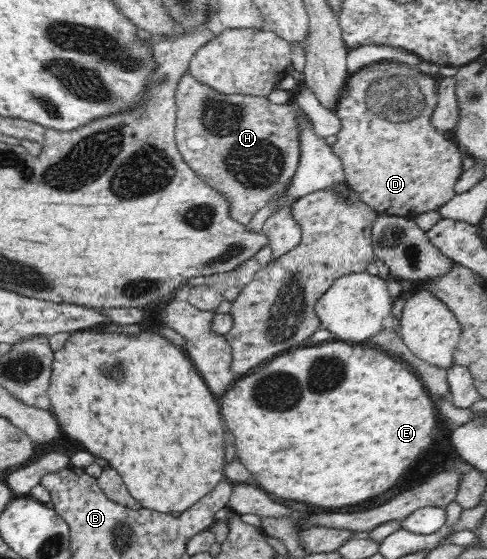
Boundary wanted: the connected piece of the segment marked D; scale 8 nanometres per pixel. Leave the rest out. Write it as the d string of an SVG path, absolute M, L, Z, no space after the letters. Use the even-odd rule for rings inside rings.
M383 61L382 63L362 68L349 77L345 93L342 95L340 103L338 103L336 111L336 114L338 114L338 117L342 121L342 129L337 134L338 139L336 143L332 145L332 150L338 154L338 158L342 159L344 170L346 170L346 176L348 176L350 186L354 193L356 193L358 198L360 198L368 207L374 209L378 214L388 214L396 217L415 219L418 215L428 213L428 211L438 212L440 207L444 207L446 202L450 201L450 199L455 196L454 187L456 181L460 179L460 174L463 172L463 151L459 149L455 142L446 139L446 137L443 136L442 131L434 129L432 128L432 125L430 125L430 117L432 117L434 107L436 107L437 88L439 83L439 81L434 81L432 75L428 75L428 99L426 99L426 105L424 105L424 109L420 111L420 115L418 115L416 119L412 119L412 121L406 121L406 123L392 123L392 121L388 121L388 101L394 101L394 97L388 97L388 73L396 73L396 71L388 71L388 65L386 61Z

